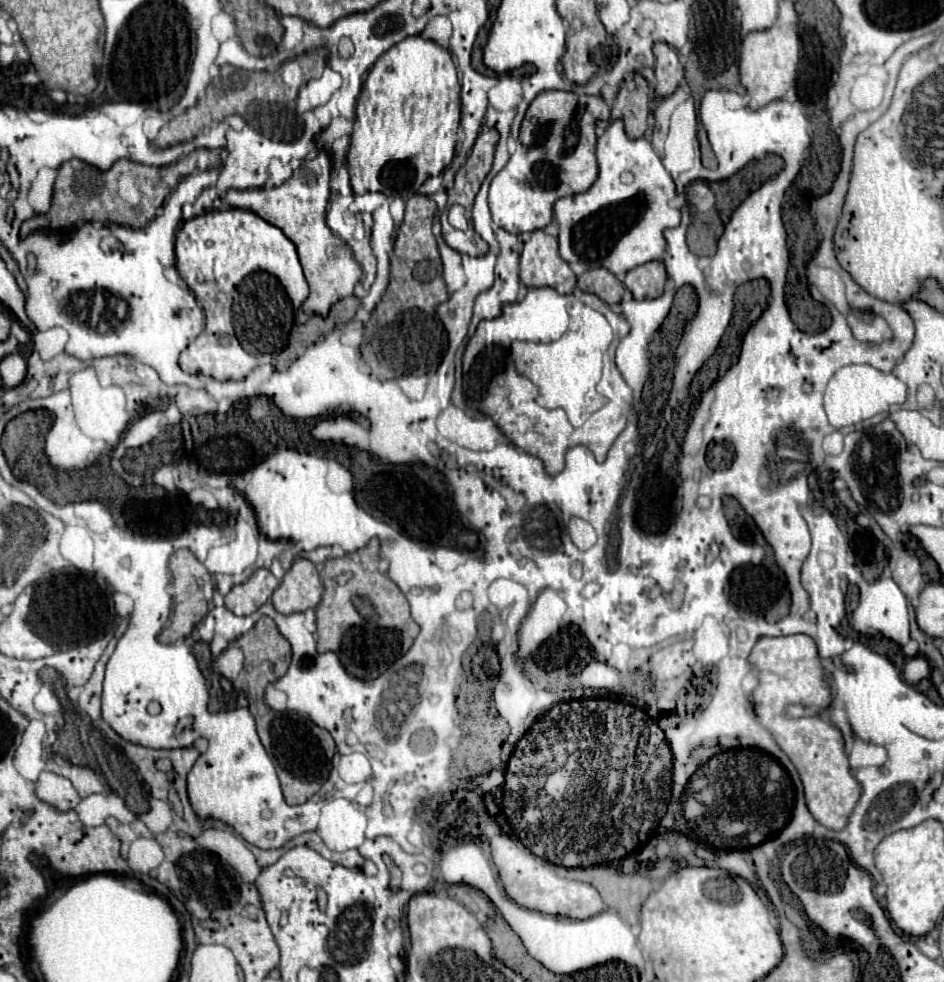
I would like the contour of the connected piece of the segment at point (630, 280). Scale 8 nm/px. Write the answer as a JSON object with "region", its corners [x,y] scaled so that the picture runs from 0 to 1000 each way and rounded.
{"region":[[[688,266],[664,278],[662,292],[671,298],[673,304],[692,304],[702,298],[704,286],[704,270],[700,266]]]}

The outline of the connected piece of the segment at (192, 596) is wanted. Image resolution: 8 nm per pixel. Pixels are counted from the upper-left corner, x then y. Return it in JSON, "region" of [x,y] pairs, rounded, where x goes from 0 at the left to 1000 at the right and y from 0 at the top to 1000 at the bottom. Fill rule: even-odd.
{"region":[[[190,559],[181,565],[179,571],[179,579],[183,584],[183,600],[185,600],[185,622],[181,628],[179,638],[175,638],[175,643],[171,643],[168,653],[173,655],[185,655],[192,653],[196,649],[202,647],[202,643],[207,641],[207,636],[211,636],[211,632],[219,626],[219,604],[226,602],[226,588],[221,586],[221,581],[215,577],[215,573],[209,571],[209,567],[200,561],[200,559]]]}

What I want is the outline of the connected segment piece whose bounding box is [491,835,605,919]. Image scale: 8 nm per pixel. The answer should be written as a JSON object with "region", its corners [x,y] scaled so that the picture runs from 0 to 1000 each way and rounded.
{"region":[[[537,850],[520,852],[520,871],[522,871],[522,879],[529,885],[537,911],[546,920],[554,922],[556,926],[567,926],[571,930],[584,930],[584,932],[594,932],[594,934],[605,934],[605,936],[622,936],[641,926],[637,911],[632,909],[630,903],[615,897],[592,893],[586,887],[586,879],[565,871],[548,854],[541,854]]]}

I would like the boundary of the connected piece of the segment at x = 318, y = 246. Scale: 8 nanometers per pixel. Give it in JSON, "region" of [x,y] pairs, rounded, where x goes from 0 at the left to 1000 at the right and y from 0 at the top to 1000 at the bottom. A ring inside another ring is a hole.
{"region":[[[336,158],[332,164],[323,164],[317,172],[313,172],[308,182],[304,182],[296,190],[287,190],[285,195],[245,192],[236,201],[236,207],[240,207],[243,211],[268,215],[270,219],[279,221],[283,227],[296,231],[313,247],[323,284],[329,294],[325,307],[321,309],[321,317],[336,319],[342,323],[346,323],[355,307],[374,300],[374,292],[382,284],[382,272],[374,264],[374,256],[344,227],[344,211],[349,205],[349,182],[351,182],[349,160]]]}

